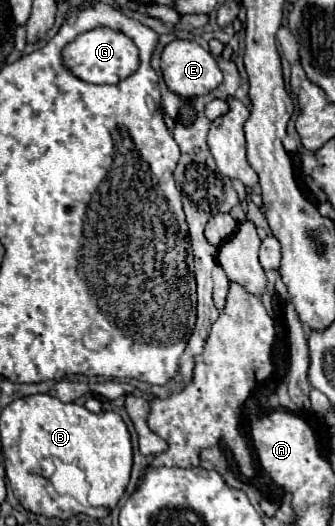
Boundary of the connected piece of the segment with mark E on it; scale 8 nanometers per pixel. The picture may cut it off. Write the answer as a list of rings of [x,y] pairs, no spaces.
[[[174,39],[174,41],[170,41],[162,51],[160,67],[162,67],[162,75],[164,75],[164,81],[170,87],[170,91],[174,91],[176,95],[180,95],[184,99],[206,95],[222,83],[222,71],[218,67],[216,59],[212,57],[212,53],[202,49],[192,39]]]

